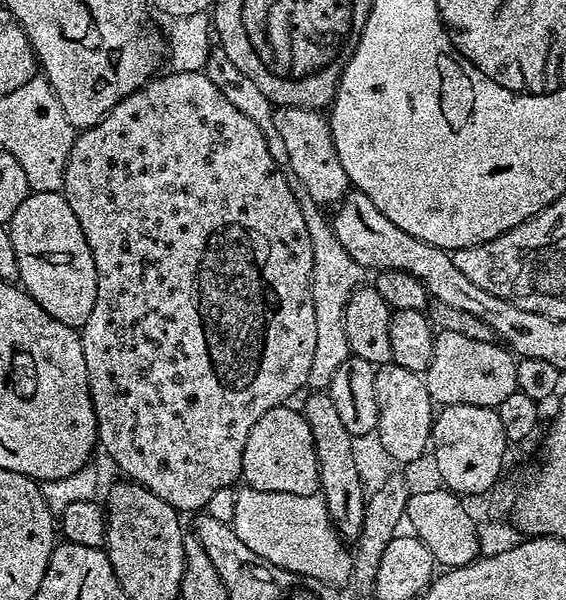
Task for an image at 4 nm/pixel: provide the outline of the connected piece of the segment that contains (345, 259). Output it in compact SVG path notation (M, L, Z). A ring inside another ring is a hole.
M292 172L286 173L288 187L292 187L292 195L296 195L296 203L300 203L300 211L304 211L304 223L308 227L308 235L312 235L312 307L316 311L316 355L312 355L312 371L310 372L309 388L322 391L329 386L332 375L336 375L336 367L351 357L348 335L344 331L344 311L354 290L363 284L364 270L348 251L344 251L344 243L336 239L334 227L329 216L324 214L323 206L308 195L304 183L296 179Z

